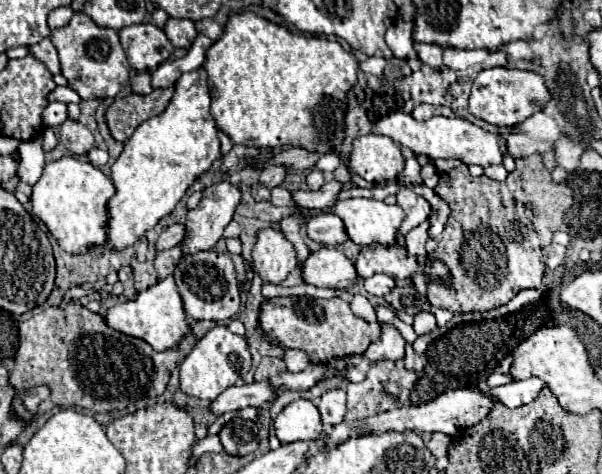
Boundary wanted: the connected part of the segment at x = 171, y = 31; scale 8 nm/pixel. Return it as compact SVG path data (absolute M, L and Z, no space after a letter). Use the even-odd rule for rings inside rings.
M168 18L164 32L176 48L190 48L198 36L194 22L188 18Z

